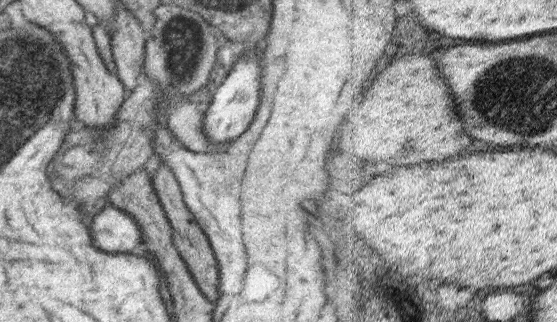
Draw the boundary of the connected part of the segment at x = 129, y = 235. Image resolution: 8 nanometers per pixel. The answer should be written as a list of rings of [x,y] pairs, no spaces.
[[[108,204],[89,223],[93,231],[93,245],[107,253],[127,253],[134,251],[142,243],[142,235],[137,222],[124,210]]]

